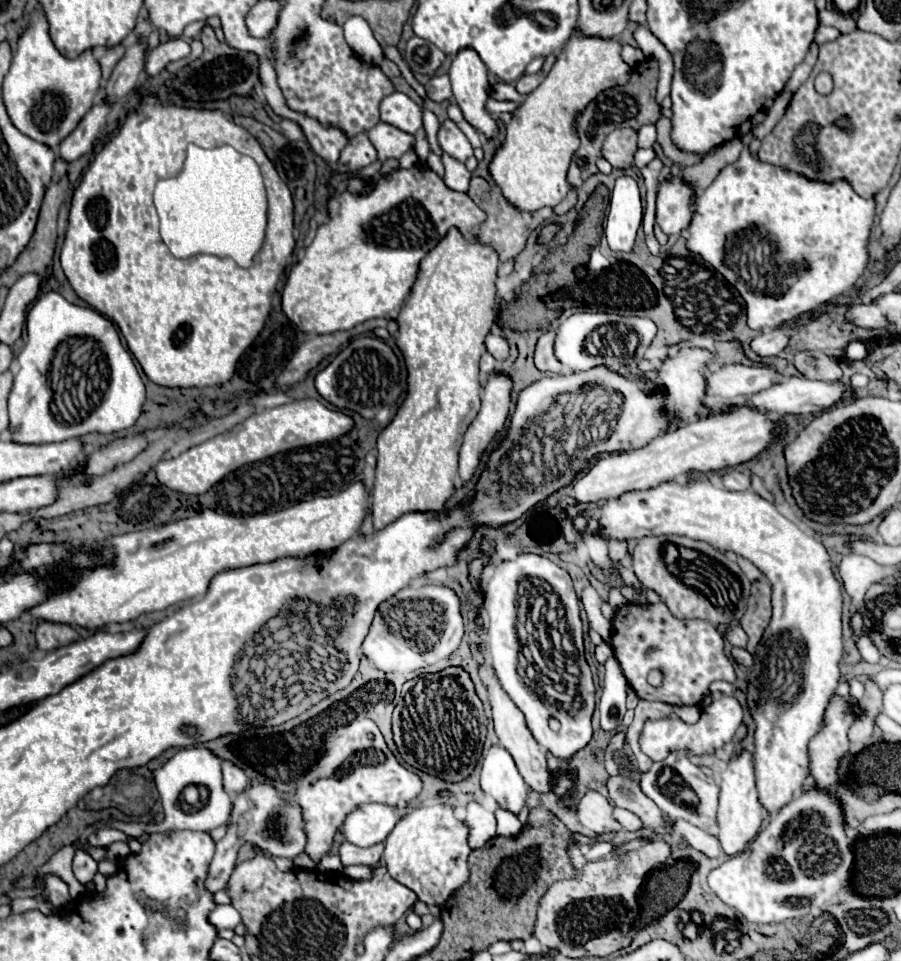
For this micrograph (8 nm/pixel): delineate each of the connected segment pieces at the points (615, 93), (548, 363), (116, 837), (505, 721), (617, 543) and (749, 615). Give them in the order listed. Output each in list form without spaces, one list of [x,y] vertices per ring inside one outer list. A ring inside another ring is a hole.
[[[646,58],[638,70],[632,74],[630,82],[624,86],[608,88],[608,92],[600,92],[592,104],[582,112],[580,124],[578,124],[578,138],[580,138],[580,148],[574,152],[570,170],[568,170],[568,184],[570,188],[578,188],[588,176],[596,174],[596,160],[600,158],[600,148],[604,138],[616,130],[616,128],[634,128],[640,130],[644,124],[652,124],[660,118],[660,108],[656,104],[656,84],[658,84],[658,64],[652,58]]]
[[[546,330],[536,344],[536,354],[534,354],[534,362],[536,368],[542,372],[552,372],[552,374],[560,374],[562,364],[556,360],[554,352],[552,352],[552,344],[554,344],[556,332],[554,330]]]
[[[98,828],[94,832],[88,834],[88,844],[90,846],[96,846],[96,848],[108,848],[110,844],[114,842],[128,842],[130,836],[120,832],[120,830],[114,830],[114,828]]]
[[[480,664],[480,678],[484,682],[484,686],[488,688],[488,698],[490,698],[490,704],[492,704],[492,720],[494,720],[494,730],[498,734],[498,740],[500,744],[512,754],[524,782],[536,790],[536,792],[548,792],[550,790],[550,770],[546,766],[546,756],[544,752],[540,750],[540,744],[536,744],[532,732],[528,732],[528,726],[526,726],[526,720],[524,720],[524,714],[520,712],[520,708],[516,708],[516,704],[512,702],[512,698],[502,690],[500,682],[496,680],[494,676],[494,670],[492,666],[488,664]]]
[[[610,540],[608,548],[610,548],[610,558],[612,560],[622,560],[626,556],[626,552],[628,552],[624,540]]]
[[[758,580],[758,582],[754,582],[754,590],[756,590],[756,596],[754,596],[756,606],[752,608],[752,612],[746,612],[740,618],[740,626],[748,634],[748,644],[746,644],[748,652],[756,650],[756,646],[760,642],[760,636],[762,636],[762,632],[768,626],[770,616],[772,616],[772,608],[770,608],[770,584],[766,580]]]

